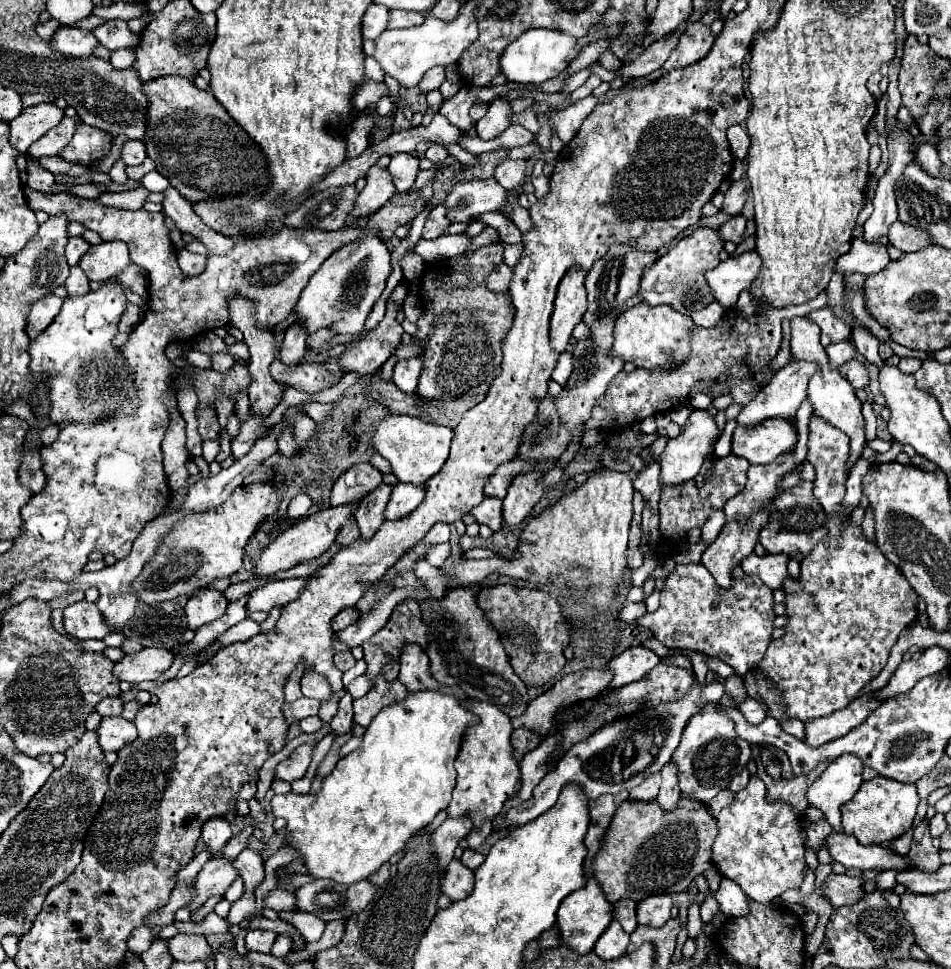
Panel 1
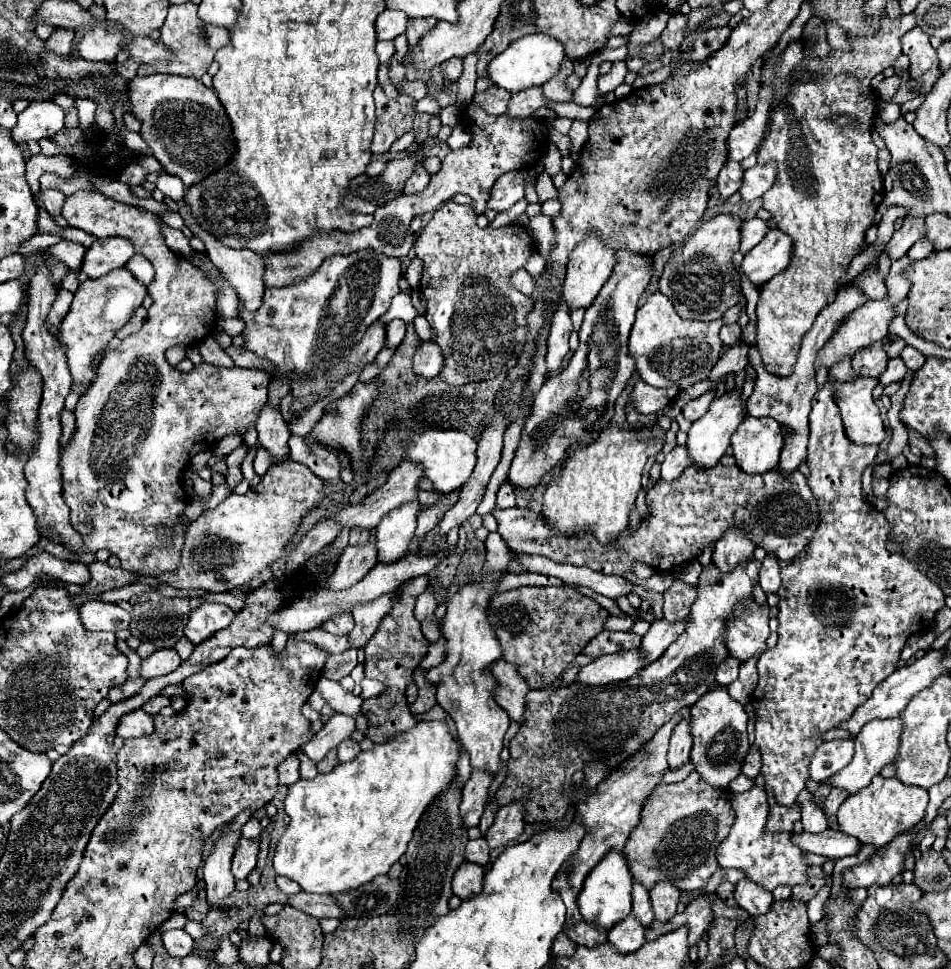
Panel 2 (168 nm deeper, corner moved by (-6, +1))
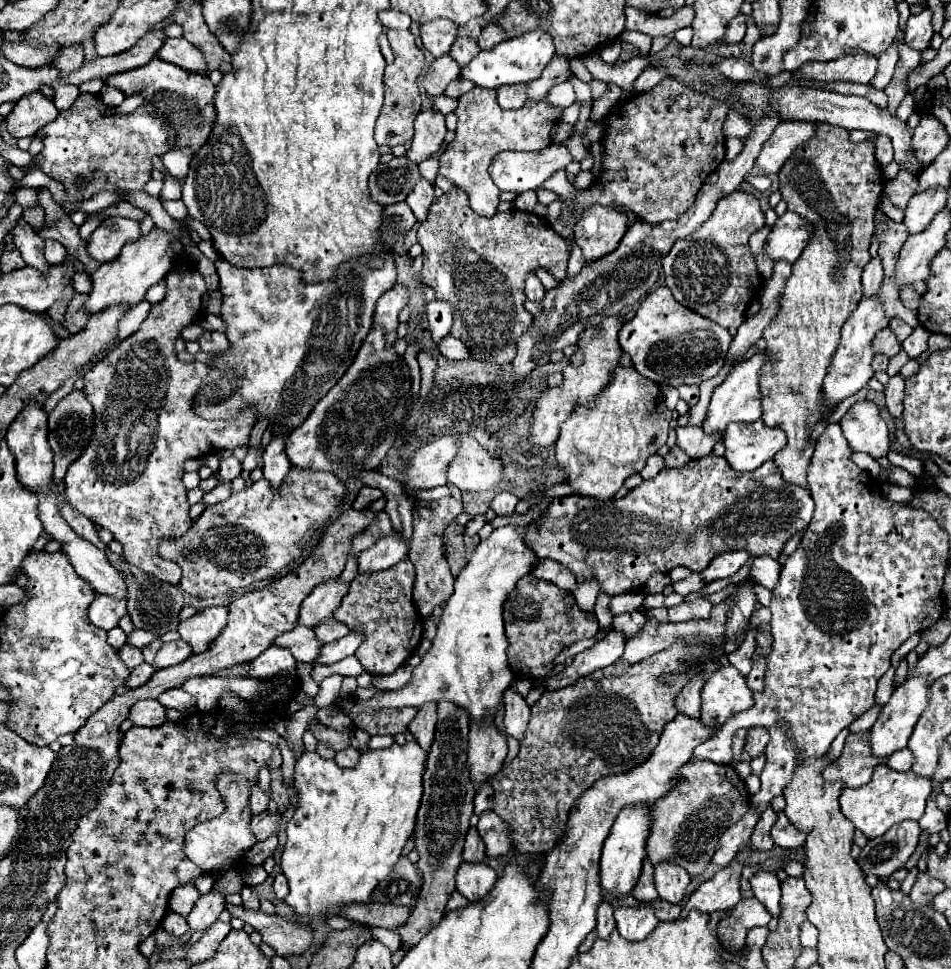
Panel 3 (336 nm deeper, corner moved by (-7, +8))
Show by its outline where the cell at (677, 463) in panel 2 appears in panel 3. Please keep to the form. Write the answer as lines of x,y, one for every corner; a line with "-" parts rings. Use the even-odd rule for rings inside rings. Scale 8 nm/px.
684,426
676,428
678,446
690,456
690,458
702,458
708,456
718,442
718,434
706,434
702,426

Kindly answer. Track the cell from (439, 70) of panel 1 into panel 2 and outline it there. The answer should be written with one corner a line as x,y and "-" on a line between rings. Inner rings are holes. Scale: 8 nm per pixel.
453,57
453,59
449,59
449,61
445,61
445,63
441,65
441,73
443,73
443,77
445,77
447,81
453,83
453,81
459,79
459,75
461,75
461,71
463,71
461,61
463,61
463,59

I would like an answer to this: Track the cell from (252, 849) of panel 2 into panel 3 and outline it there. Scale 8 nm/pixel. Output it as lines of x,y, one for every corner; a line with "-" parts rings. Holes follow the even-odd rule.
262,812
262,814
256,814
252,818
252,824
250,824
250,830
256,834
258,840
266,840
268,836
274,836
278,830
280,830
280,822
282,822
282,814
280,812

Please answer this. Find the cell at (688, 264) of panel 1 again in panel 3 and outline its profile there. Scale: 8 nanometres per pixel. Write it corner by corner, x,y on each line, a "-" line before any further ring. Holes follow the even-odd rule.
736,190
722,196
712,216
694,234
680,238
664,258
666,286
672,296
686,308
724,328
738,328
746,318
748,306
760,296
764,286
748,246
750,234
762,228
764,212
754,194

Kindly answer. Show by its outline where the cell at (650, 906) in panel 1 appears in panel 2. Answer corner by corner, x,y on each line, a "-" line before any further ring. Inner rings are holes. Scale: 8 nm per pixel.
657,883
657,887
653,887
649,891
651,907
653,907
653,913
655,913
657,921
665,923
677,913
679,895
681,895
681,891
677,887
673,887
671,883

